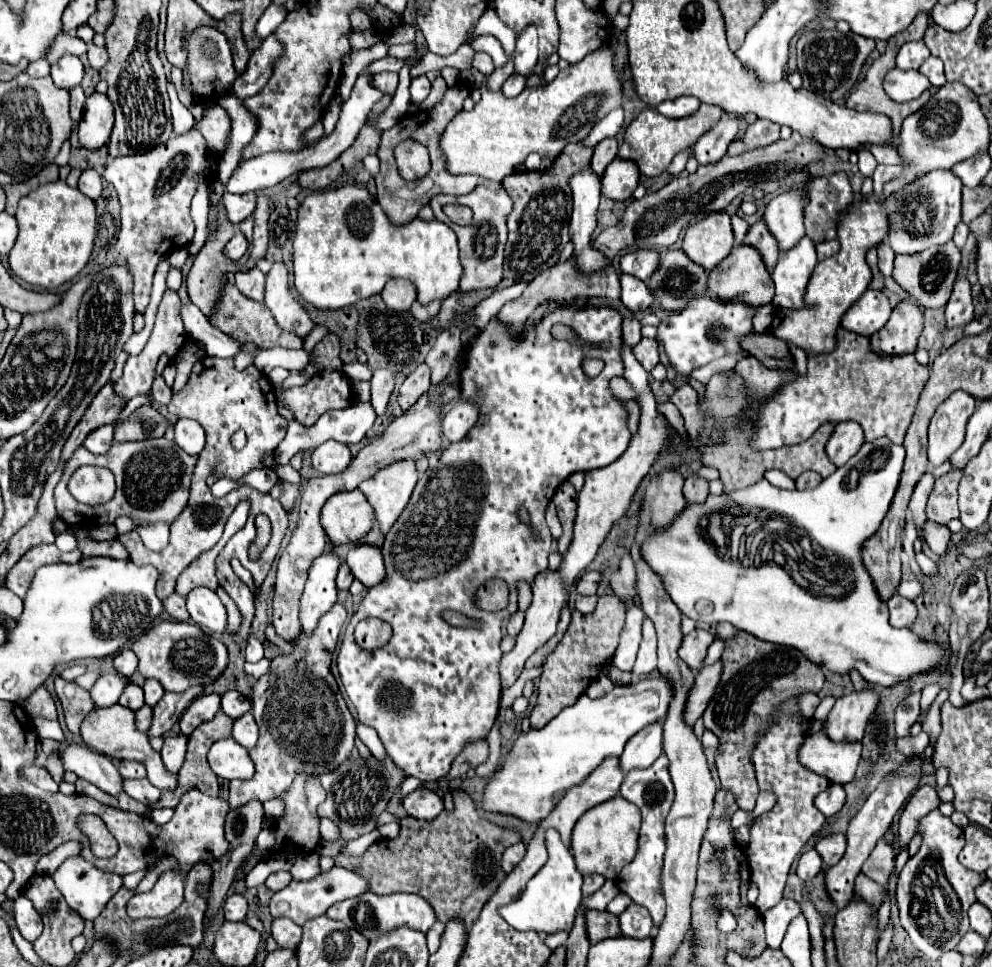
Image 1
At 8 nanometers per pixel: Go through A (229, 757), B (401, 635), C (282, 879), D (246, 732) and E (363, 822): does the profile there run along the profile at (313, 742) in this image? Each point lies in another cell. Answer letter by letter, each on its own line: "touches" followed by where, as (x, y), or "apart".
A: touches (253, 769)
B: touches (344, 626)
C: apart
D: touches (257, 729)
E: touches (336, 766)

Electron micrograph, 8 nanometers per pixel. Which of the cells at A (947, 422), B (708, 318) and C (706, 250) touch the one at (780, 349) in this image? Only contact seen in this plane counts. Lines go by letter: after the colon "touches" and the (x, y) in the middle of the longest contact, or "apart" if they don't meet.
A: apart
B: touches (740, 338)
C: apart

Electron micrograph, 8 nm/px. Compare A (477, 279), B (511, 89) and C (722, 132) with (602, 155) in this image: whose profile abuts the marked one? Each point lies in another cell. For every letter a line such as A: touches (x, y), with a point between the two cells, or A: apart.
A: apart
B: apart
C: apart

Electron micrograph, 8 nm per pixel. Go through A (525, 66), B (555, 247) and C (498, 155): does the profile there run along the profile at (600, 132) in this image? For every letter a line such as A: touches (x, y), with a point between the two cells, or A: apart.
A: apart
B: touches (585, 145)
C: touches (600, 119)

